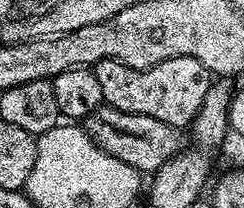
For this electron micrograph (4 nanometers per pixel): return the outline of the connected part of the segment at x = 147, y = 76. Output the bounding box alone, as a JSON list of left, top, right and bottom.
[94,57,210,130]

